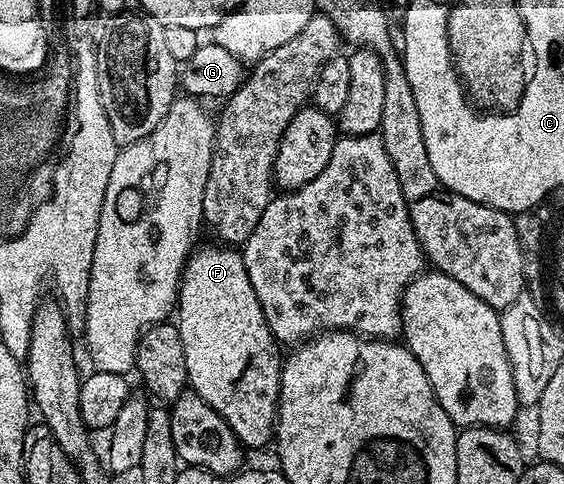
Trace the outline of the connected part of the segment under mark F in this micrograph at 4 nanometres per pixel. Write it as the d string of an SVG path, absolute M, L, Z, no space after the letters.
M236 247L216 248L220 249L197 248L184 262L174 317L180 327L182 347L186 347L186 371L191 392L206 399L206 403L226 419L230 431L234 431L245 450L252 451L262 448L267 441L269 444L276 431L282 349L266 323L266 315L262 315L262 303L258 303L250 275L246 275L243 252Z

